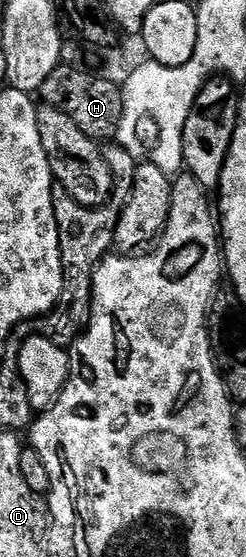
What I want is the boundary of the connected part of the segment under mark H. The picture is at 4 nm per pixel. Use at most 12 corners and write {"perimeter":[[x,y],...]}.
{"perimeter":[[59,64],[41,101],[87,138],[113,139],[121,85]]}

